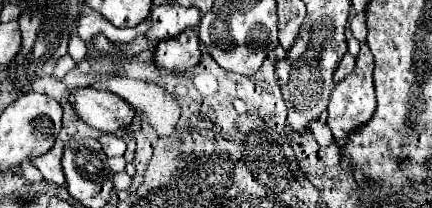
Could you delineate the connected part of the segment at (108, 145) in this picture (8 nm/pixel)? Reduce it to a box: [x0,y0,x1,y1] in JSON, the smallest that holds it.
[98,133,126,157]

